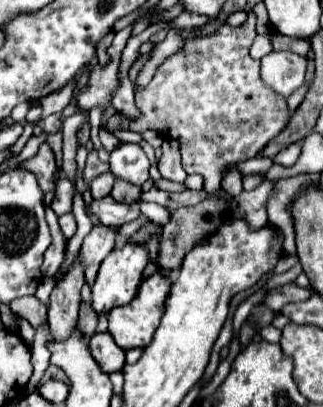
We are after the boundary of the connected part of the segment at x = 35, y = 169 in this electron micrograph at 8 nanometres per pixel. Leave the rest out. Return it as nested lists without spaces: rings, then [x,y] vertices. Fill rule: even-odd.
[[[46,142],[40,144],[40,150],[34,158],[24,162],[24,168],[30,170],[38,178],[44,192],[52,192],[56,188],[54,178],[56,178],[56,172],[58,172],[58,164],[56,164],[54,152],[50,150],[50,146]]]

